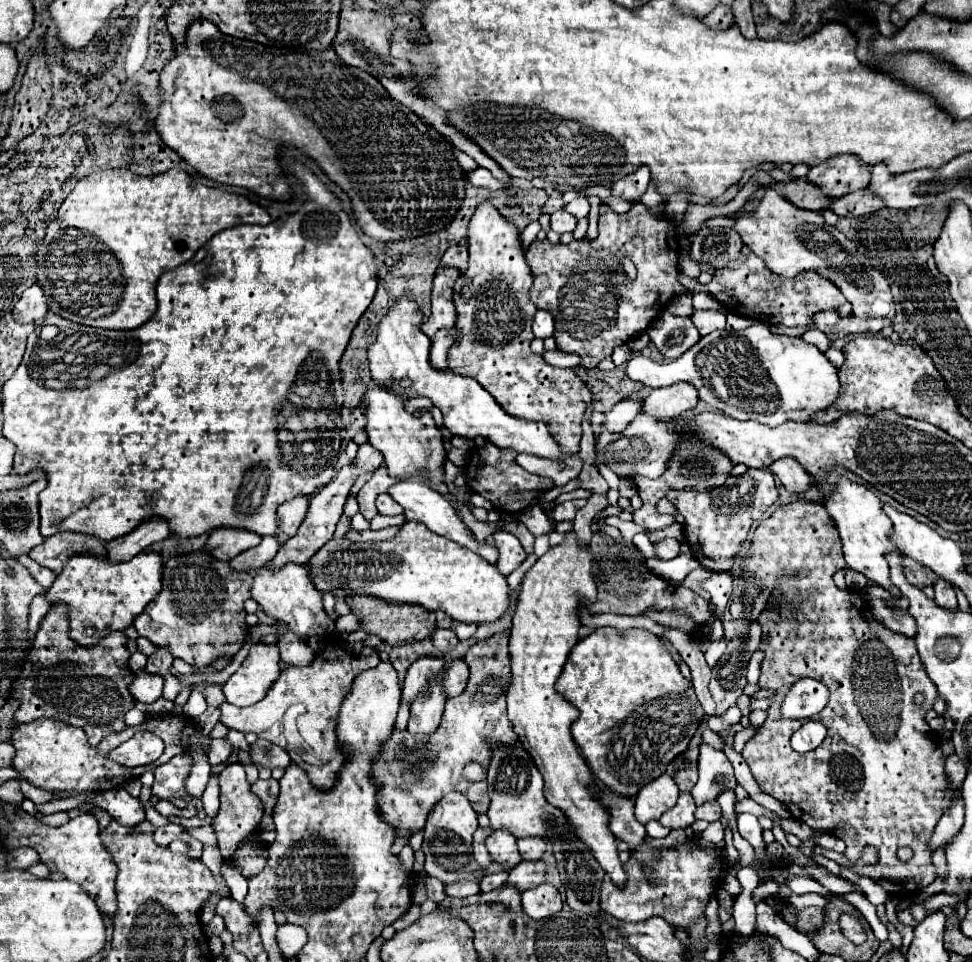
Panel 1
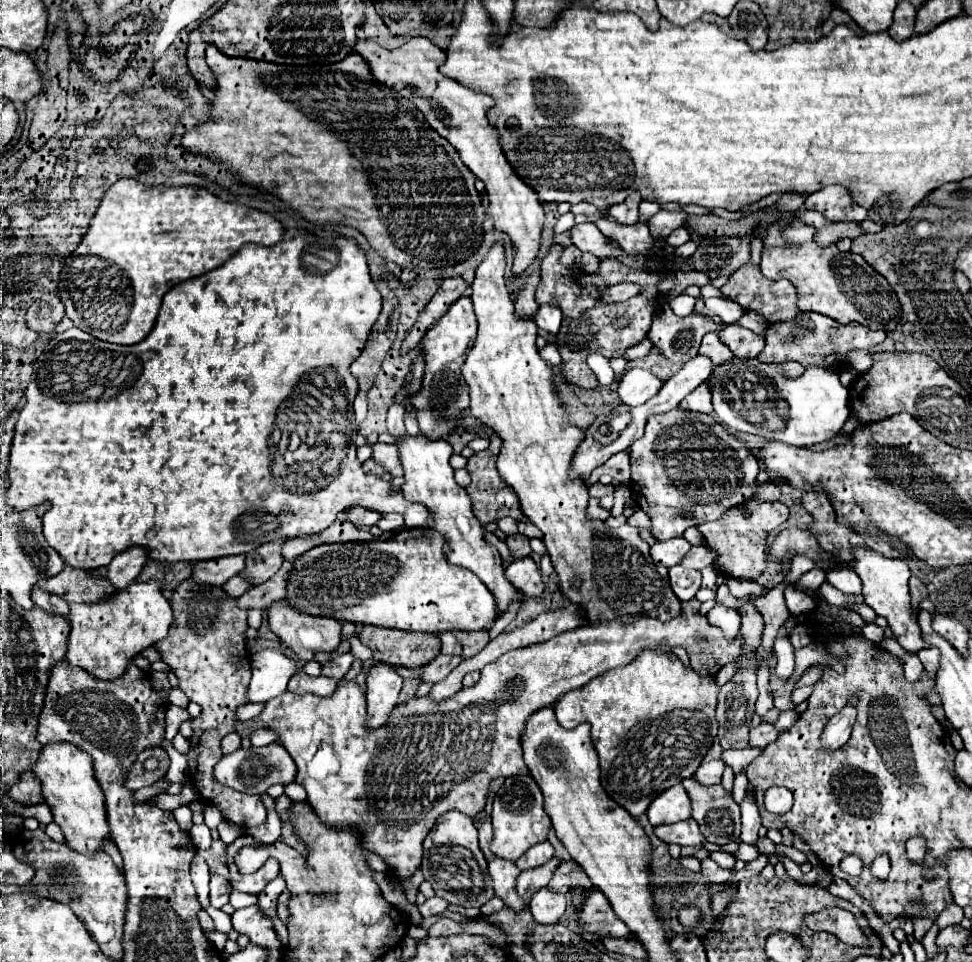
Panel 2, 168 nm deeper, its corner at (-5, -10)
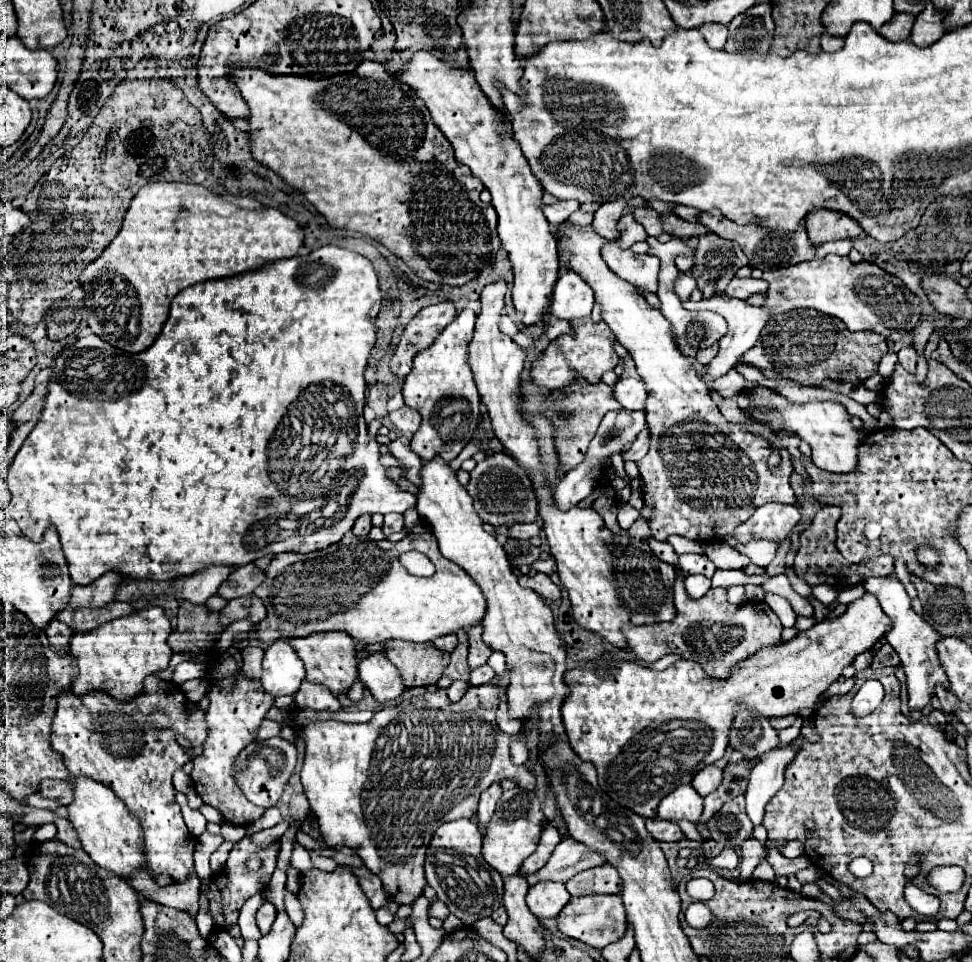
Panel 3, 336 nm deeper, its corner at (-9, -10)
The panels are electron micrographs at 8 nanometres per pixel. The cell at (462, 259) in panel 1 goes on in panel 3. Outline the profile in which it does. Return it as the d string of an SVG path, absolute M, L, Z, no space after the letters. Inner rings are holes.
M443 300L439 304L427 306L419 310L419 314L407 324L399 346L391 358L391 372L399 378L405 378L413 366L413 356L431 346L435 338L441 334L441 330L453 322L457 316L457 308L451 300Z

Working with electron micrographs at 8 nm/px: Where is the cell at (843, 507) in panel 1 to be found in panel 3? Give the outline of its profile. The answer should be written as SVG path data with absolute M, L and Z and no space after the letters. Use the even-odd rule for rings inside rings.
M871 576L863 582L865 590L869 594L873 594L883 612L891 618L891 628L885 634L885 640L897 650L901 664L905 668L905 678L907 678L907 692L909 692L909 708L911 710L921 710L923 706L929 704L929 698L935 694L935 684L943 684L945 688L949 686L947 674L937 658L937 648L935 642L939 640L937 630L933 630L933 626L929 626L913 608L911 608L911 598L903 586L903 582L895 576Z

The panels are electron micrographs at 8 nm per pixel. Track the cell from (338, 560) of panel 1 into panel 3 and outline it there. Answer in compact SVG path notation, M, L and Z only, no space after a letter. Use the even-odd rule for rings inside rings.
M353 532L345 534L345 538L341 538L341 542L325 548L325 550L317 550L317 552L309 552L309 554L277 554L271 564L267 566L265 570L267 578L261 586L255 588L255 594L263 600L265 608L267 608L267 616L263 622L257 624L257 634L263 642L273 642L273 640L279 640L279 638L291 638L291 636L309 636L313 632L329 632L329 630L343 630L347 632L349 636L365 642L365 644L371 644L371 642L385 642L389 638L401 638L401 640L411 640L411 642L433 642L433 638L439 638L439 636L445 636L445 634L453 634L457 630L463 630L463 628L471 628L475 624L481 622L481 618L485 616L485 596L481 594L481 588L477 584L473 584L469 578L457 564L449 562L447 558L443 558L443 554L439 552L439 546L437 546L437 538L433 538L433 532L423 532L423 534L413 534L409 532L403 540L399 542L389 542L389 540L369 540L369 538L357 538ZM409 550L417 550L421 554L425 554L437 568L437 572L429 578L419 578L419 576L413 576L407 572L407 568L399 562L399 556L403 552L409 552Z

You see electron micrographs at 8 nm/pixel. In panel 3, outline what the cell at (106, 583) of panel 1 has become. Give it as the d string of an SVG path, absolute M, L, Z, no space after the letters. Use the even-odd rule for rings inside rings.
M147 606L131 616L121 616L105 622L89 632L77 632L71 638L69 650L77 658L77 676L73 678L73 694L89 690L105 690L117 700L129 700L141 692L143 678L169 664L171 648L167 636L171 634L169 618L161 606Z

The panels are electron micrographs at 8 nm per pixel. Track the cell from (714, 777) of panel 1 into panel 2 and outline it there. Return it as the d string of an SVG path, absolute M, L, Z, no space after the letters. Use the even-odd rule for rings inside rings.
M711 760L711 762L703 762L699 766L699 770L695 772L695 780L699 784L721 784L721 774L723 774L725 762L723 760Z

